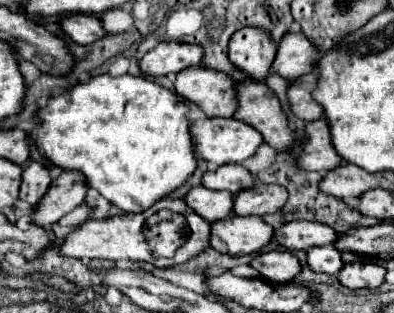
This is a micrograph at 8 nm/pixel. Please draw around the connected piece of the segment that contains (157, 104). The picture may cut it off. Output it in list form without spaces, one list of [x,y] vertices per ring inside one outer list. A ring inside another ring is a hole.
[[[101,74],[101,76],[95,76],[91,78],[87,84],[77,84],[69,90],[71,94],[71,100],[65,100],[65,94],[59,94],[55,98],[51,98],[51,106],[39,110],[39,118],[41,118],[41,124],[37,130],[31,132],[31,138],[39,144],[39,150],[47,156],[49,162],[53,162],[55,166],[59,168],[65,168],[65,170],[79,170],[81,174],[85,174],[87,178],[87,184],[95,190],[101,192],[101,196],[105,196],[107,200],[111,200],[117,208],[121,208],[123,212],[141,212],[141,210],[147,210],[151,208],[157,200],[163,200],[167,198],[171,192],[175,192],[177,188],[181,188],[189,176],[195,172],[197,168],[197,154],[195,154],[195,144],[193,144],[193,138],[191,138],[191,122],[187,118],[189,114],[189,102],[183,102],[177,94],[173,94],[171,90],[155,84],[153,80],[149,78],[143,78],[143,76],[131,76],[131,74],[123,74],[123,76],[109,76],[109,74]]]

